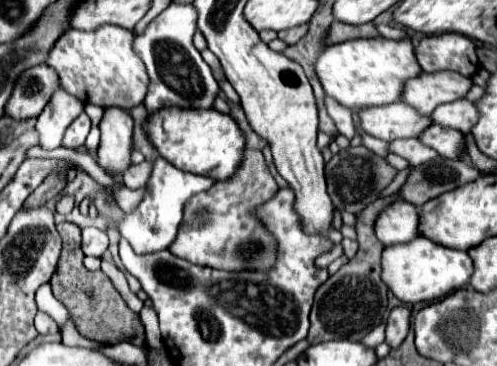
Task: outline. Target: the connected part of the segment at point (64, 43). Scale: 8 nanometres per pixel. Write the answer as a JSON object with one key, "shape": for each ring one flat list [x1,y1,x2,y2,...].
{"shape":[[100,26,94,32,66,30,66,34,62,34,52,46,46,64,58,74,60,86,84,104,90,102,102,108,132,108,142,104,148,92,146,66,140,58,136,58,132,38,132,32,120,26]]}

